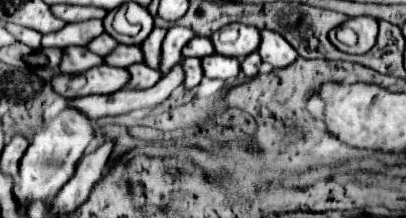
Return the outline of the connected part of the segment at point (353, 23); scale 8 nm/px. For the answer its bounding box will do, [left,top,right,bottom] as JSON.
[328,16,378,54]

